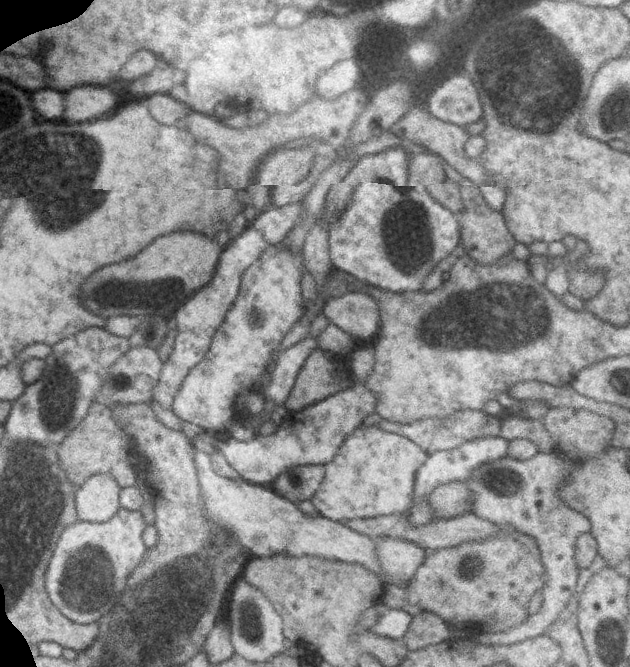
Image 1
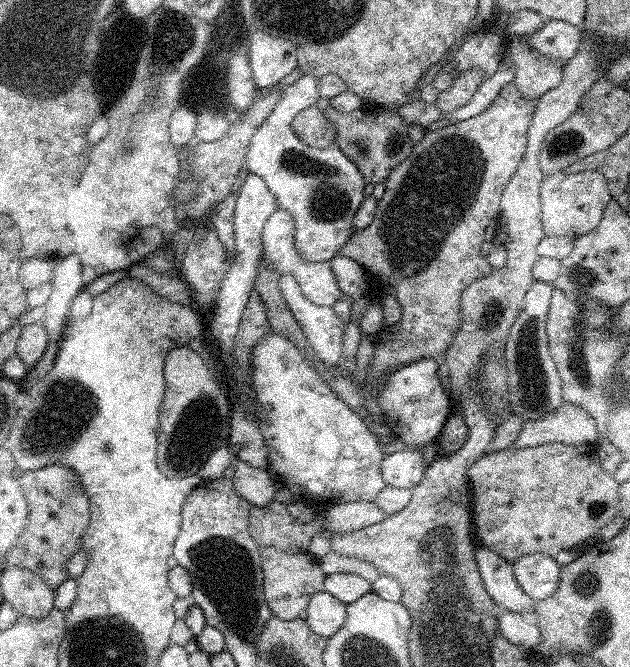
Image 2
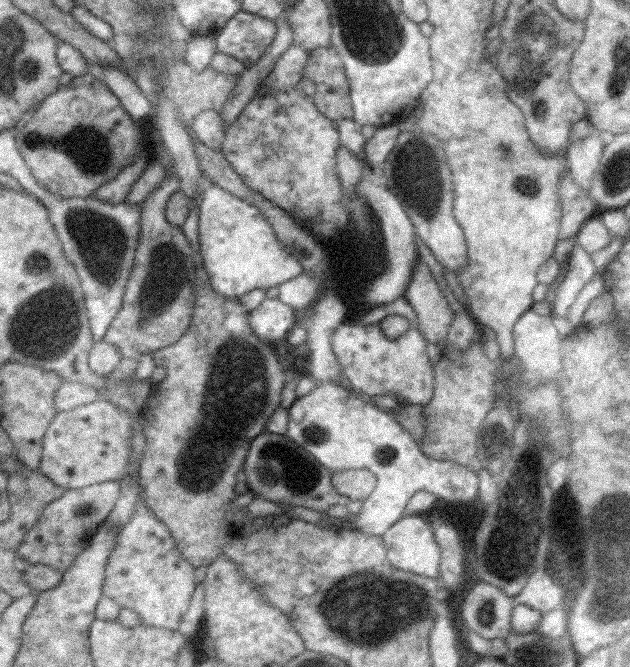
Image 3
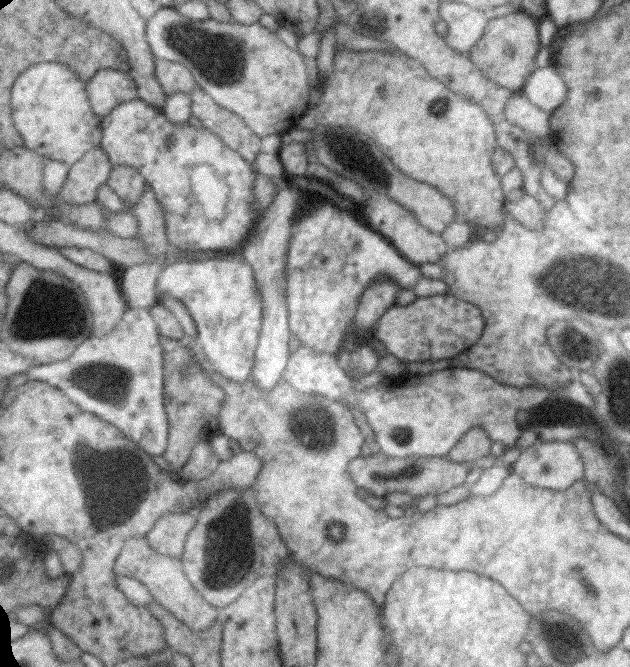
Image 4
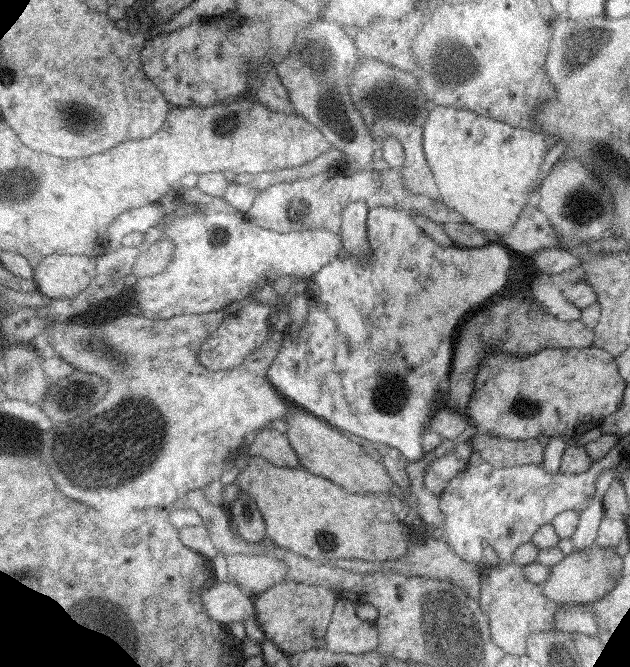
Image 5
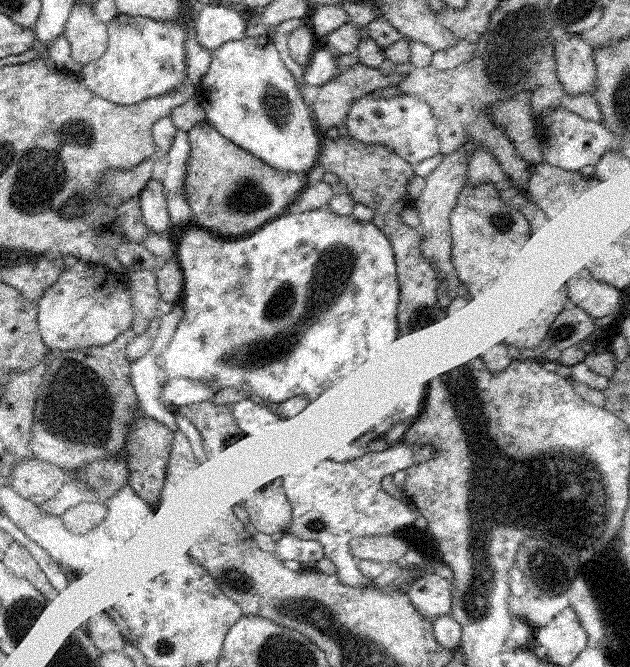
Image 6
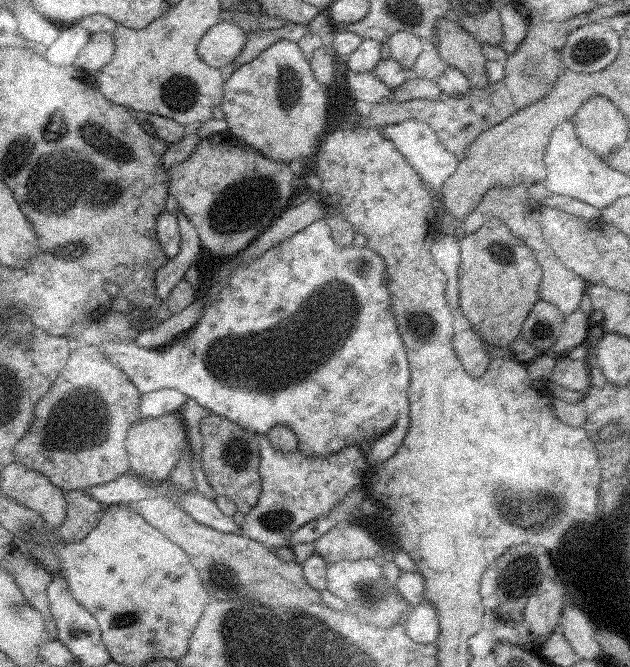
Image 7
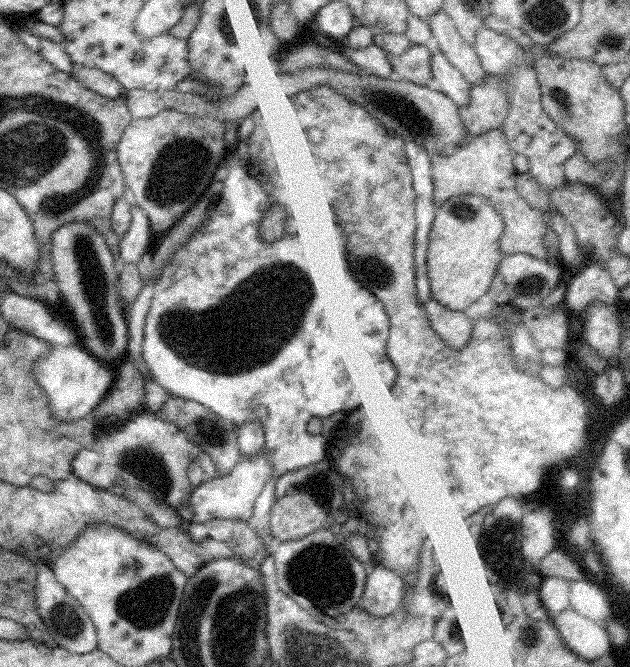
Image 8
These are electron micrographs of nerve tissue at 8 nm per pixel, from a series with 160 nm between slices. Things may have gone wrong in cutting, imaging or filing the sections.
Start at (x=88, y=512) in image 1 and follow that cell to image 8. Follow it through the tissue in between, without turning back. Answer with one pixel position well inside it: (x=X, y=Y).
(x=164, y=9)

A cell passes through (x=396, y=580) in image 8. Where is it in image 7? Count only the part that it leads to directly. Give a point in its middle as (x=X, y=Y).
(x=423, y=626)

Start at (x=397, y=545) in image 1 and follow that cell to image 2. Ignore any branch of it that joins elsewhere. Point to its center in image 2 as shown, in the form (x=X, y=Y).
(x=569, y=422)

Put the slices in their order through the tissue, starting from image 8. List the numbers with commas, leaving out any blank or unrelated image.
8, 7, 6, 5, 4, 3, 2, 1

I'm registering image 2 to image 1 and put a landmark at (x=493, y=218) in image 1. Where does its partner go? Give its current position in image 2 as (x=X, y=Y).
(x=369, y=121)

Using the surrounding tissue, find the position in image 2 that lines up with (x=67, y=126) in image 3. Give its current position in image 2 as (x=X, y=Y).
(x=554, y=516)

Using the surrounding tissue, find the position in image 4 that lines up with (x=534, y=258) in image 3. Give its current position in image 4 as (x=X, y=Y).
(x=491, y=153)

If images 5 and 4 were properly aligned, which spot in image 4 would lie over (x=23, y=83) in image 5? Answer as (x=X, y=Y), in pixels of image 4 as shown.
(x=492, y=662)

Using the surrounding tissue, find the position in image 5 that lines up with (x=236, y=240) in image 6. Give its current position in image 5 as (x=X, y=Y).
(x=461, y=307)

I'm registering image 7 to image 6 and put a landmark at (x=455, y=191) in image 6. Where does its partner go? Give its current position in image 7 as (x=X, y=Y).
(x=470, y=217)

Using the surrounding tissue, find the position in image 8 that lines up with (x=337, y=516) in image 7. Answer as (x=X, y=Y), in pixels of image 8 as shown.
(x=300, y=487)

